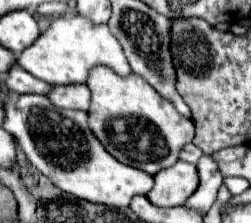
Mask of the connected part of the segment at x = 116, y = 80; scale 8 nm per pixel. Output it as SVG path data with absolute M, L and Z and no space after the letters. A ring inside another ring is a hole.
M96 65L88 75L92 103L88 125L104 149L120 163L156 175L178 161L180 149L194 139L194 123L182 117L170 101L160 97L140 75L116 75L110 67Z

